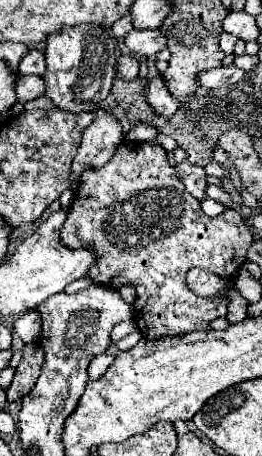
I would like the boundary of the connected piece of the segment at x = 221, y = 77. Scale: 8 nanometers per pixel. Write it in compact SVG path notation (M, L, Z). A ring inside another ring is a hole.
M219 66L213 70L203 70L201 74L197 74L197 82L199 86L205 88L221 88L221 86L231 86L235 82L239 82L243 78L243 70L231 66Z

